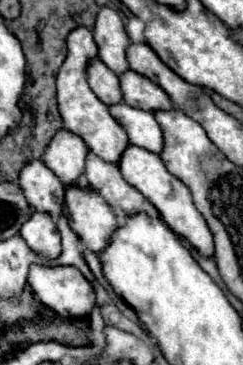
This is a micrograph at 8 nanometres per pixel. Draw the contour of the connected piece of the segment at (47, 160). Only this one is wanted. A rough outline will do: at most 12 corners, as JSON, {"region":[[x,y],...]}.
{"region":[[58,131],[44,165],[64,185],[80,185],[88,145]]}

